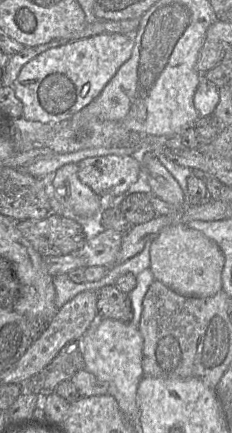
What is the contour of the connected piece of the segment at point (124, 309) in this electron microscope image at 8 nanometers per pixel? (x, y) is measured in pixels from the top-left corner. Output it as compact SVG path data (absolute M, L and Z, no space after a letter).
M115 284L106 285L97 292L99 318L108 318L130 323L133 309L128 294L121 292Z

